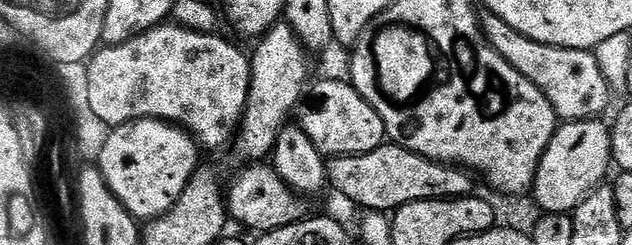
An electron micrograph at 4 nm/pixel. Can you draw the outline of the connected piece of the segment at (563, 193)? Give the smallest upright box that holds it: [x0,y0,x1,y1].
[530,119,613,213]

